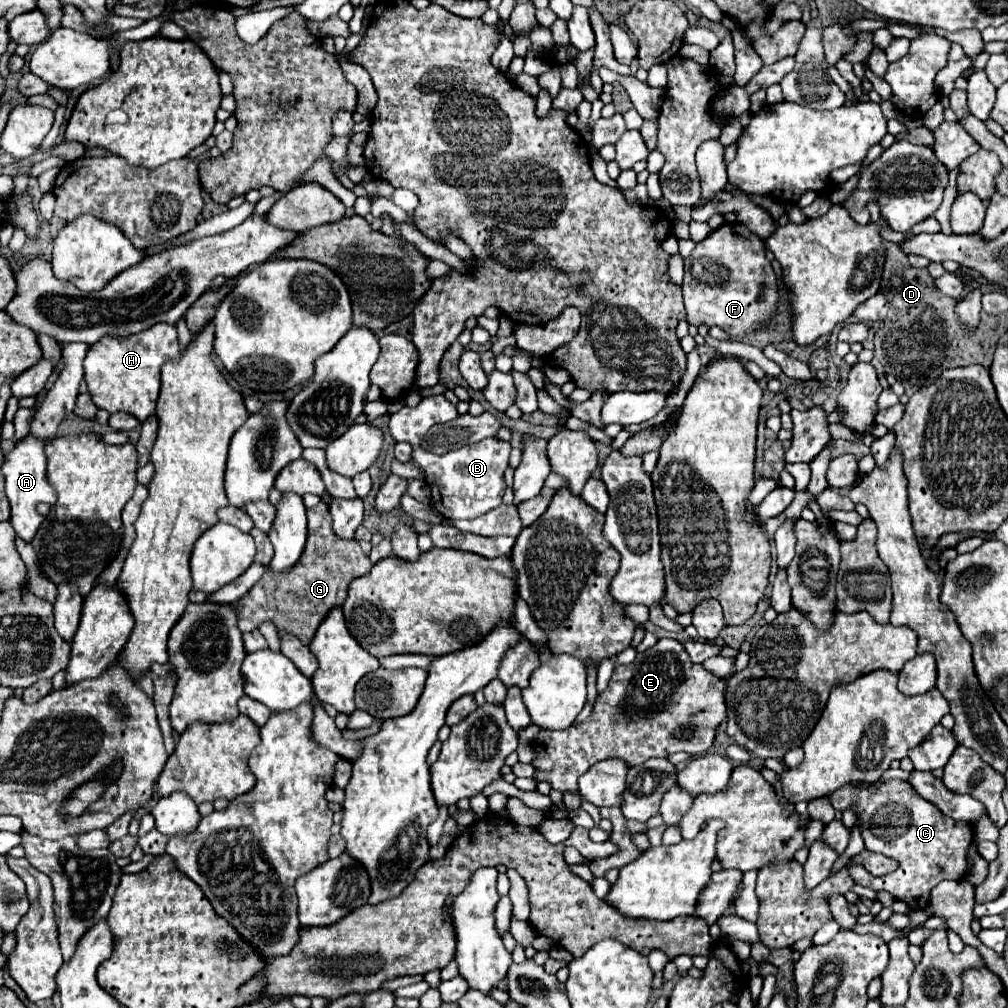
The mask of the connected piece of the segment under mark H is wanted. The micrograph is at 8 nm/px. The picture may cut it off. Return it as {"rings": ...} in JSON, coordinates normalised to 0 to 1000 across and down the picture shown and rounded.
{"rings":[[[156,320],[140,332],[128,332],[128,336],[100,336],[92,342],[84,354],[84,378],[92,400],[108,410],[124,408],[144,418],[154,410],[156,394],[160,386],[160,362],[180,352],[176,328],[168,320]]]}

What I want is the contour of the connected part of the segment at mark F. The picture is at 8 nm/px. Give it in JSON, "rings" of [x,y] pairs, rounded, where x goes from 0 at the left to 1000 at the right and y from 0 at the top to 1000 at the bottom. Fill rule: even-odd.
{"rings":[[[719,221],[719,223],[715,223],[713,227],[709,227],[703,235],[699,235],[697,239],[693,239],[693,241],[689,243],[689,247],[686,249],[686,253],[680,257],[678,295],[680,295],[680,309],[682,309],[682,320],[684,320],[684,322],[689,322],[689,324],[691,324],[691,322],[695,322],[695,320],[699,320],[701,324],[713,322],[713,324],[715,324],[721,332],[743,332],[743,330],[747,330],[747,328],[753,328],[753,326],[761,324],[763,316],[769,313],[773,291],[771,291],[771,275],[769,275],[769,271],[767,271],[767,267],[765,267],[763,257],[759,255],[759,245],[757,245],[757,239],[755,239],[749,231],[745,231],[739,223],[735,223],[735,221]]]}

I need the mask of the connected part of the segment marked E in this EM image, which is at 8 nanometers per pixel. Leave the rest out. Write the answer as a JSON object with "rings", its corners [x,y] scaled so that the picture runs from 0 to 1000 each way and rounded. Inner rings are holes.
{"rings":[[[654,634],[640,648],[632,648],[628,658],[610,662],[602,684],[592,689],[590,703],[580,715],[568,717],[564,723],[559,725],[537,723],[533,727],[527,737],[531,745],[527,759],[533,761],[531,775],[543,775],[553,785],[574,787],[573,773],[576,767],[580,767],[588,757],[598,753],[616,753],[624,761],[630,761],[646,751],[664,751],[672,745],[680,745],[684,749],[697,749],[707,739],[713,717],[721,711],[717,691],[719,682],[721,678],[717,674],[711,674],[695,660],[686,658],[674,636]]]}

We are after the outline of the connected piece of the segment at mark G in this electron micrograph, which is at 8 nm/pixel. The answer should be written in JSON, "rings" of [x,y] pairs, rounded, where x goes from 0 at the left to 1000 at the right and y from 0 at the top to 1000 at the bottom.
{"rings":[[[322,499],[305,505],[305,515],[307,531],[303,547],[291,564],[283,566],[283,570],[275,570],[265,563],[259,576],[255,576],[251,584],[233,598],[235,620],[239,626],[251,626],[261,616],[269,614],[275,620],[275,626],[287,626],[297,632],[301,640],[307,640],[314,622],[318,620],[318,614],[322,614],[322,608],[340,600],[346,578],[370,563],[368,555],[358,547],[352,535],[340,537],[330,531],[328,511]]]}

